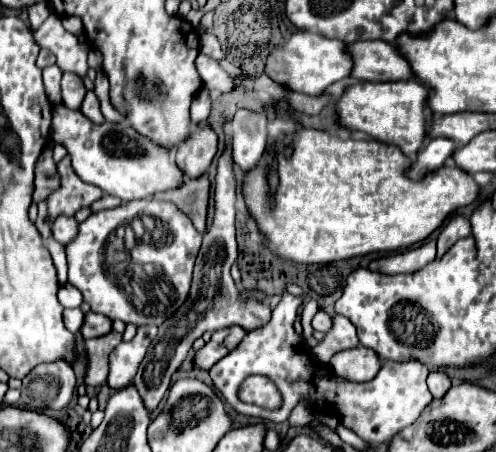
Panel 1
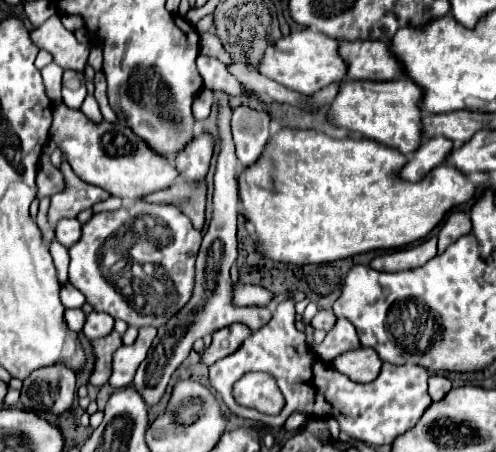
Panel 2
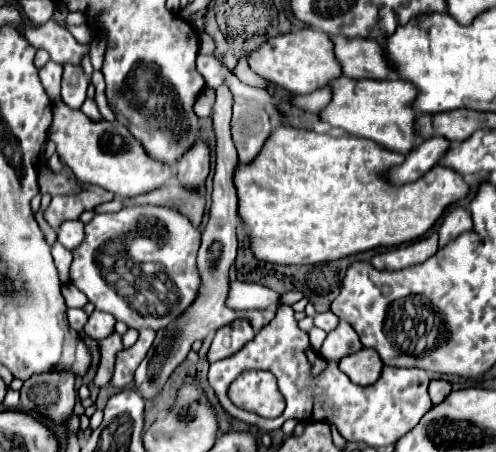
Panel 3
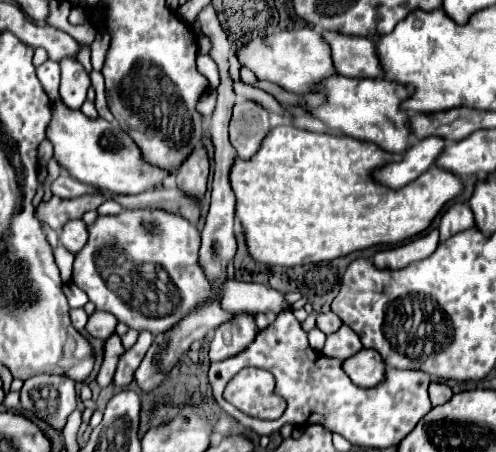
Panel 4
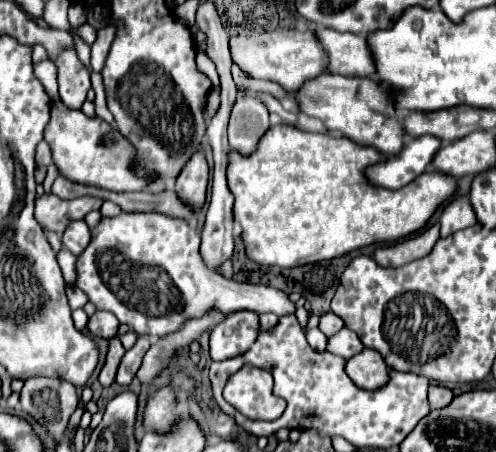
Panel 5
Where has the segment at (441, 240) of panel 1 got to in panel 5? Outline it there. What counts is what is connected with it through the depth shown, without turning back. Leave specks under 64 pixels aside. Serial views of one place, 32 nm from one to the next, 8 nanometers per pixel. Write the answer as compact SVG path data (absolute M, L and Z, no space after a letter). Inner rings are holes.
M458 196L442 208L440 236L450 236L456 230L476 224L476 214L468 196Z

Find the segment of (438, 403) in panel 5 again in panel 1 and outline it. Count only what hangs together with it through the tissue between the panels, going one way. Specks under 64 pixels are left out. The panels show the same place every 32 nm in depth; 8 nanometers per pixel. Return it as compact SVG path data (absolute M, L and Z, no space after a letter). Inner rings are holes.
M442 370L430 372L430 376L428 376L428 388L430 388L432 398L442 398L450 390L450 378Z

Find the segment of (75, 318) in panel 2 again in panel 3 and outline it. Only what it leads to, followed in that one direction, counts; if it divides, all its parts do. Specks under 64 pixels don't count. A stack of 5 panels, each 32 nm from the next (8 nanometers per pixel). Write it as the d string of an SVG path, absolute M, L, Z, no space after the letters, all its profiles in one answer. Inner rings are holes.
M78 308L78 310L68 310L68 320L70 320L70 324L72 324L72 328L74 328L76 332L82 332L88 316L86 316L84 310Z

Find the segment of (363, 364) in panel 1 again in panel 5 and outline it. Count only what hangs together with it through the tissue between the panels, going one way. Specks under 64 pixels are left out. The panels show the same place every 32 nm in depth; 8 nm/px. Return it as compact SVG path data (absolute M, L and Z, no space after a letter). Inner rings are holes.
M362 350L346 364L346 374L364 390L376 390L388 384L388 366L382 356L372 350Z

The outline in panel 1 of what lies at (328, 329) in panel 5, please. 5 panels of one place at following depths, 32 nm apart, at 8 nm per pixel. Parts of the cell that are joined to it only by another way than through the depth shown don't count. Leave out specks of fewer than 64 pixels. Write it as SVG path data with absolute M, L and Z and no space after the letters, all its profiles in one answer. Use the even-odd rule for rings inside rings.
M318 312L316 316L314 316L314 320L312 320L312 328L314 330L320 330L320 332L328 332L330 328L332 328L332 318L330 318L330 314L326 314L326 312Z

